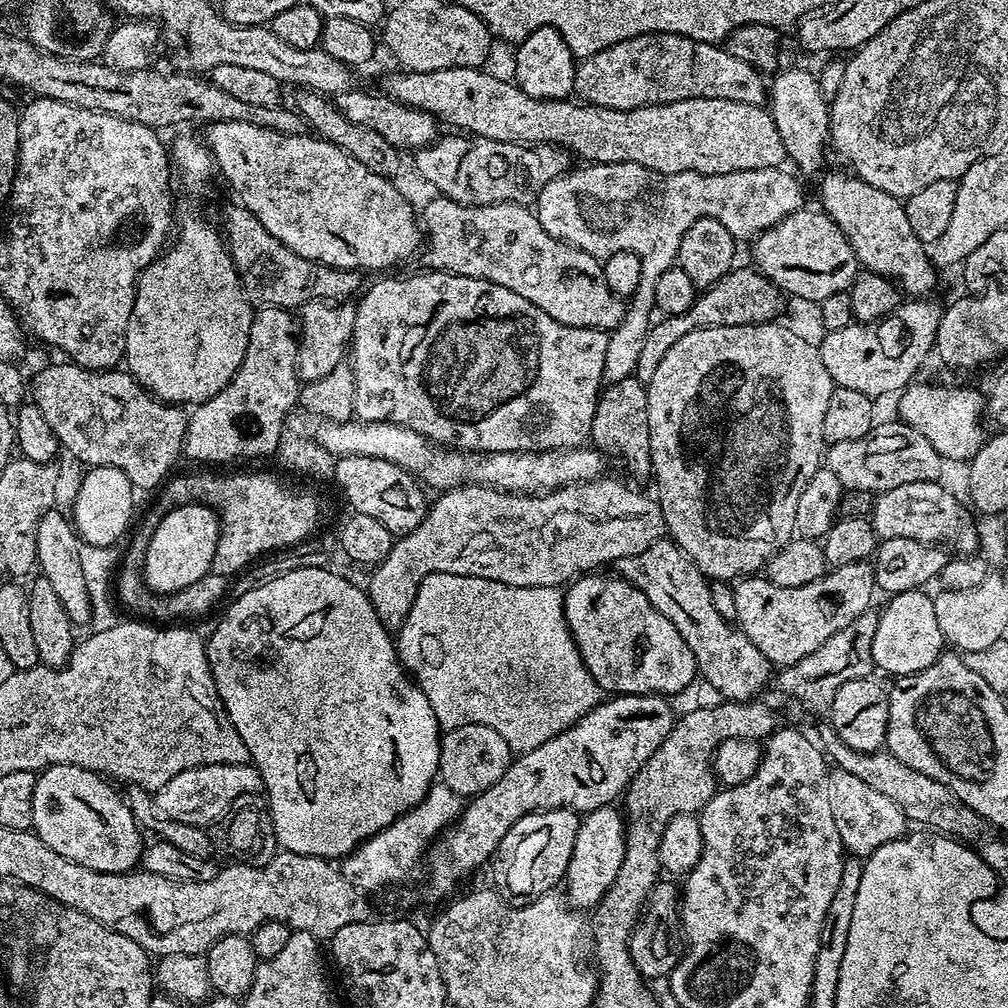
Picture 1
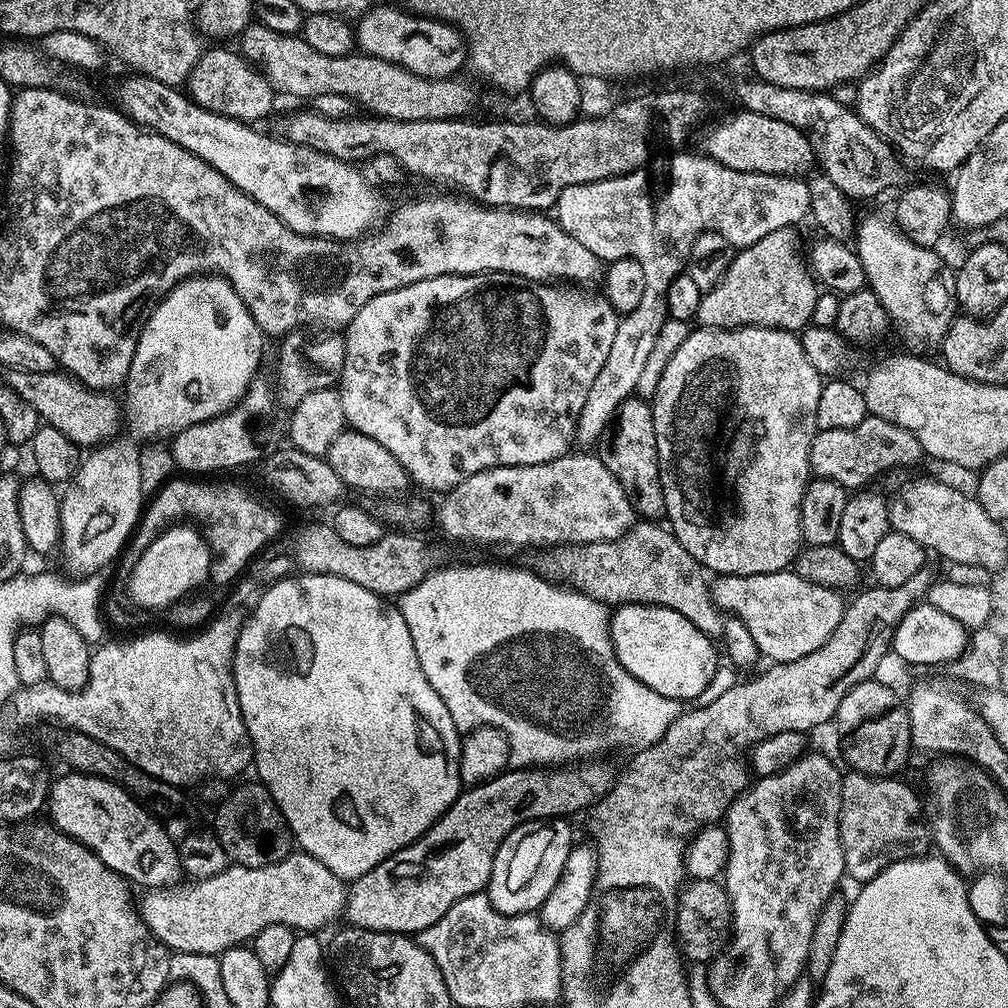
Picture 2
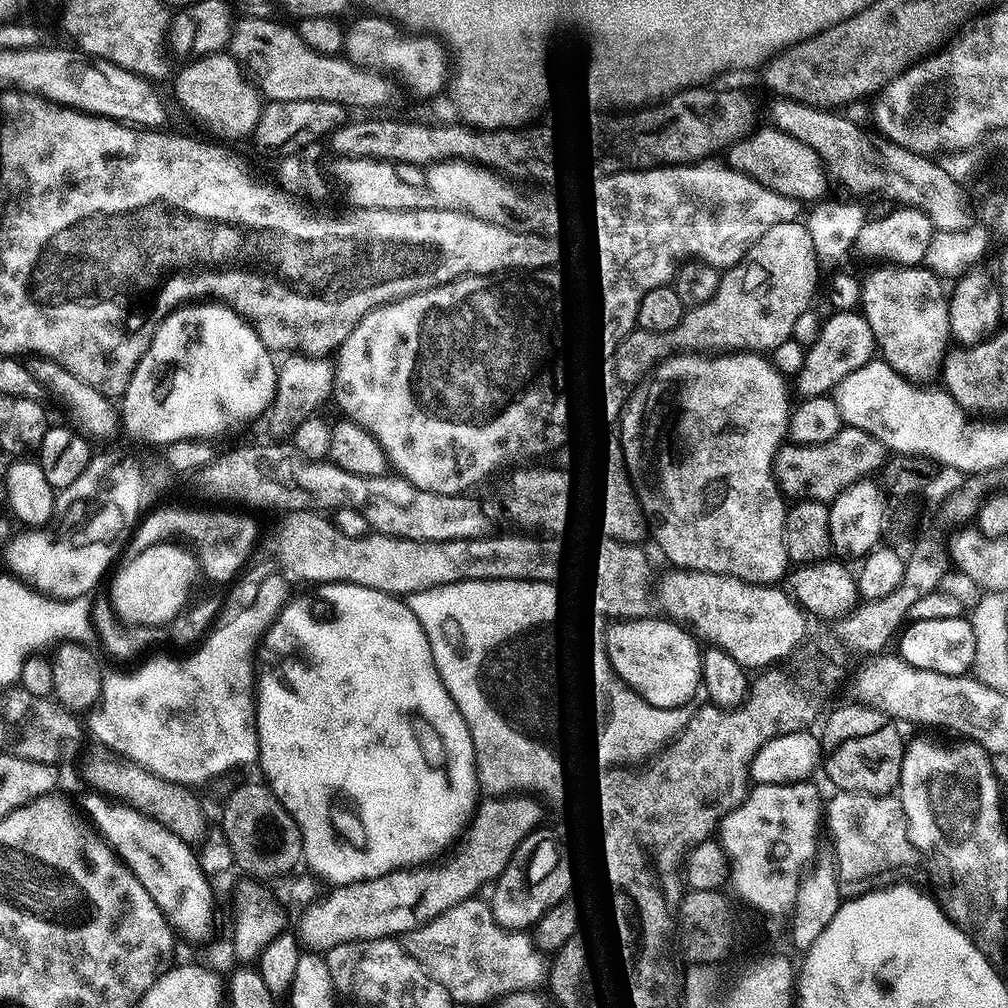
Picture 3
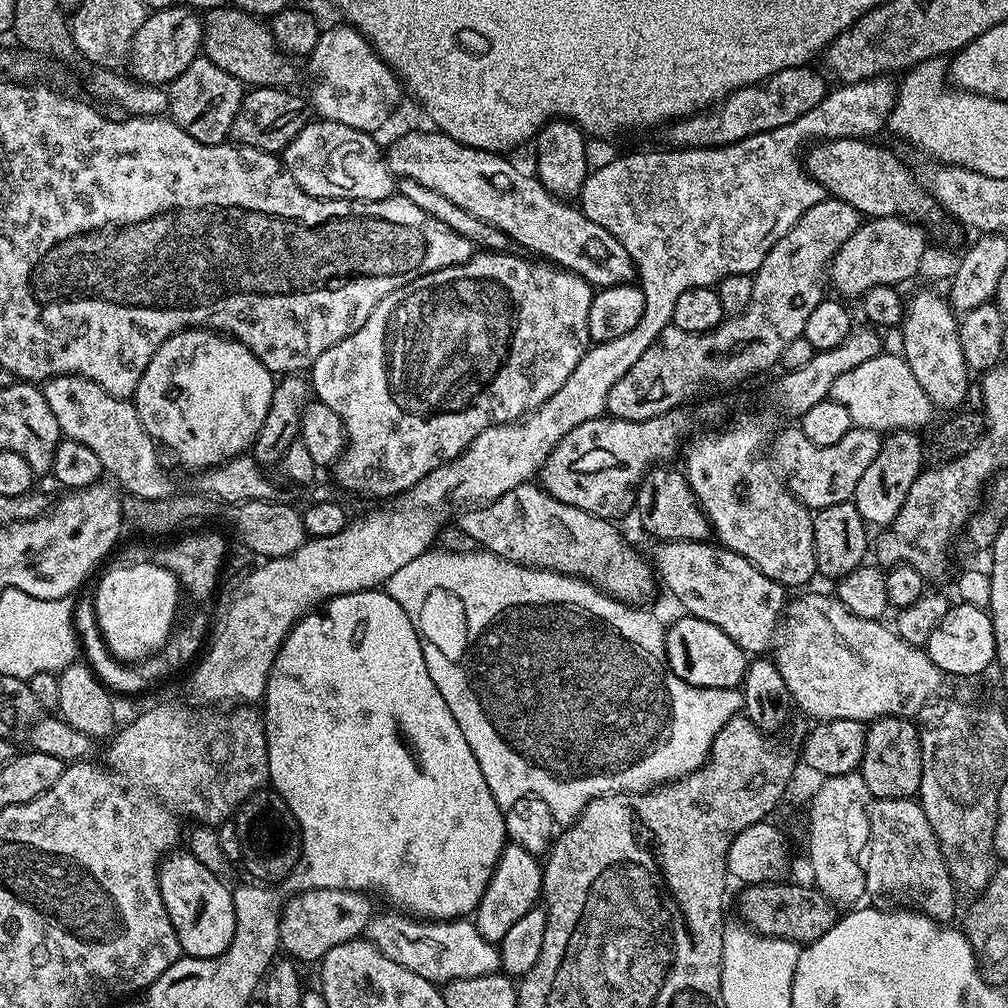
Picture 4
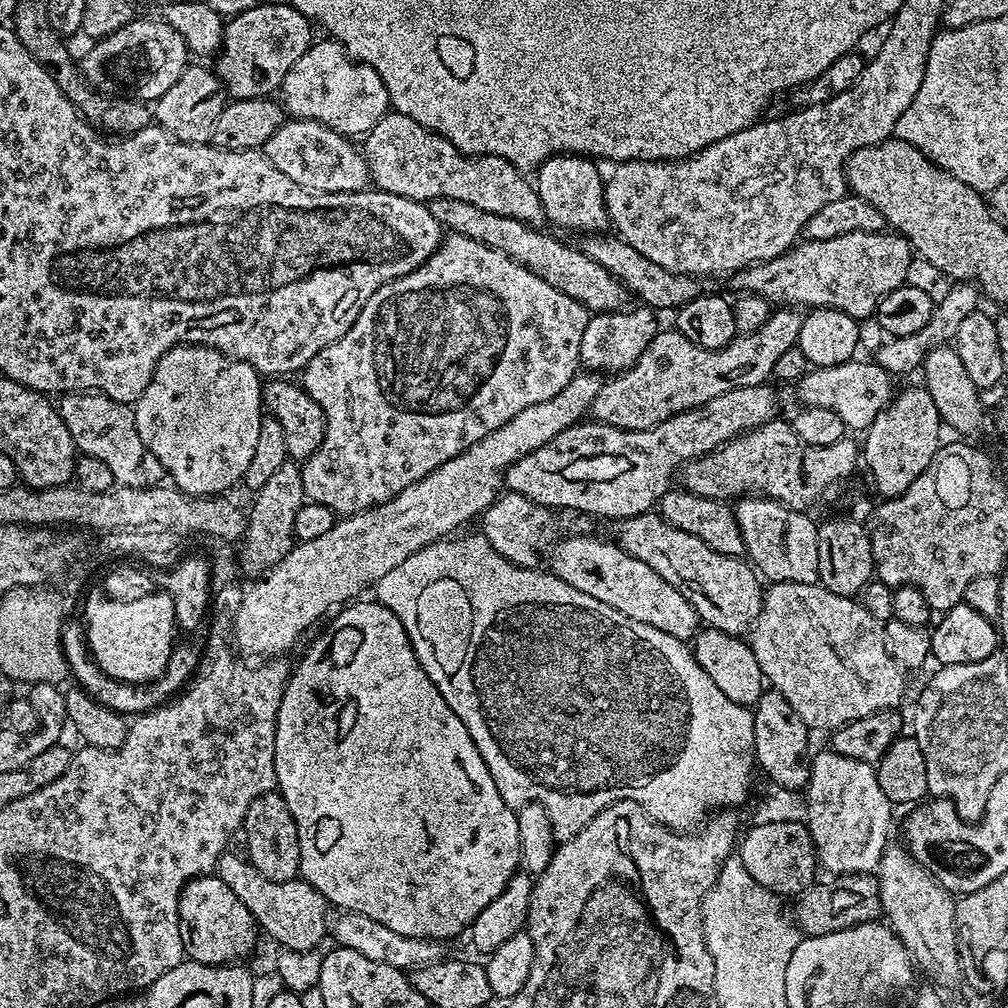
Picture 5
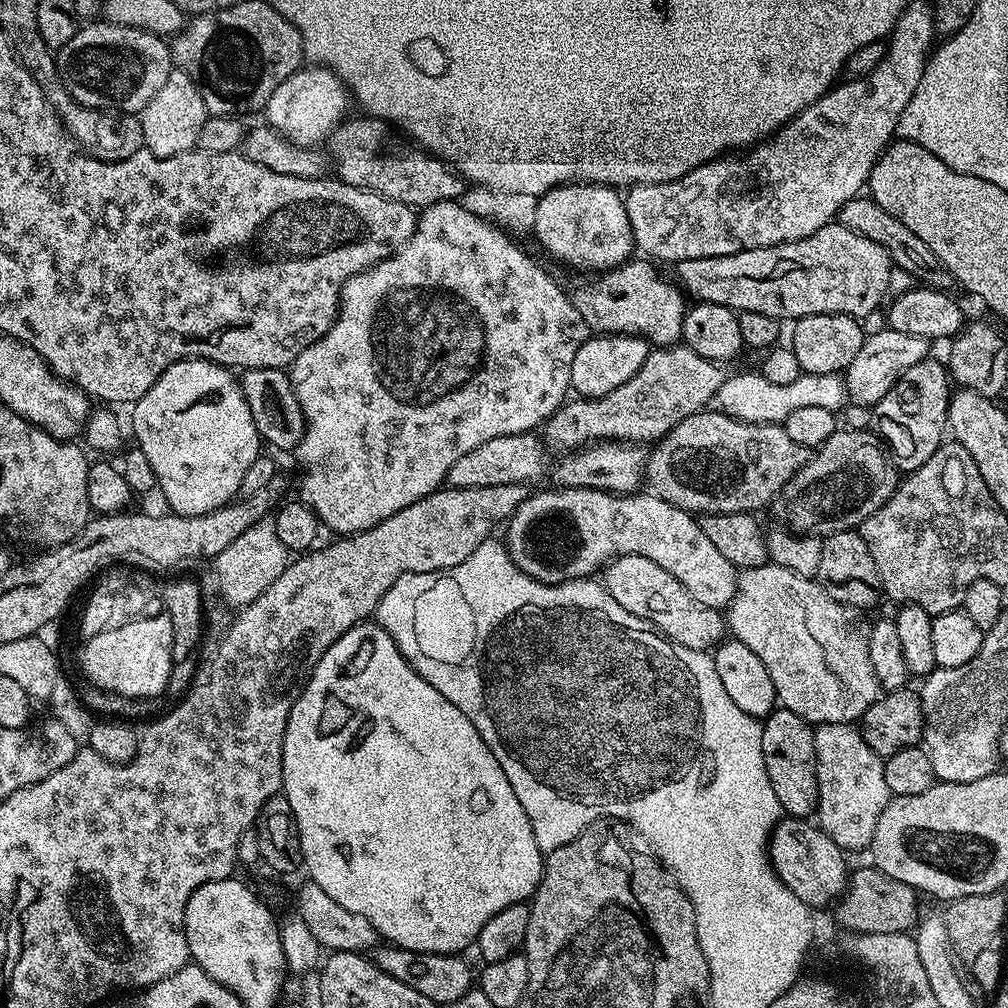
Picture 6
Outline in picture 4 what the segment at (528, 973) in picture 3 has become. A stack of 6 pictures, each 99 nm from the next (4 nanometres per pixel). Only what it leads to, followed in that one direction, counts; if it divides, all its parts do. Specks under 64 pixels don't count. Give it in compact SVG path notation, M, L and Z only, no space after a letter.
M387 911L381 916L380 913L373 915L366 929L367 939L375 948L382 950L390 962L398 962L398 966L414 970L414 974L431 980L433 984L443 986L458 978L490 976L500 968L499 947L482 938L471 919L422 920Z

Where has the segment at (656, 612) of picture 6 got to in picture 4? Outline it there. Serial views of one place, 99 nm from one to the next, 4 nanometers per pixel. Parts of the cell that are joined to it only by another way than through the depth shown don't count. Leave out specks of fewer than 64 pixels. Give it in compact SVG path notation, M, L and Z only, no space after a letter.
M527 482L514 486L508 493L496 500L481 503L461 511L460 528L485 552L492 552L501 560L509 560L515 564L524 564L527 568L543 568L549 572L561 572L563 576L574 576L588 581L605 595L624 604L640 606L643 601L658 588L658 580L653 567L624 541L617 525L610 520L590 514L586 510L578 510L578 506L566 506L558 502L549 492L544 491L539 483Z

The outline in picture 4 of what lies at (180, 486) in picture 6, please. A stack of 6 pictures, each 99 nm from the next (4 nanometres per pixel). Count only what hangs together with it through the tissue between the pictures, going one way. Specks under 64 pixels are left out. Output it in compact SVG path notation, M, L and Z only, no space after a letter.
M186 328L158 346L150 366L146 366L146 374L142 374L142 382L138 382L134 403L142 426L153 440L174 452L181 465L207 470L253 447L270 409L273 387L273 373L244 344L207 328Z

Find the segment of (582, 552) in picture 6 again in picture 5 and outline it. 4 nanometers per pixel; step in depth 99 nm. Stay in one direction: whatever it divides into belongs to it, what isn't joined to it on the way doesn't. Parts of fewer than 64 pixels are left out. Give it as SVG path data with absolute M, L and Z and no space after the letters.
M655 511L643 512L619 521L615 539L638 562L646 562L654 574L662 574L694 606L701 621L731 636L743 637L762 610L765 589L761 577L747 559L728 557L706 546L702 539L671 525Z

